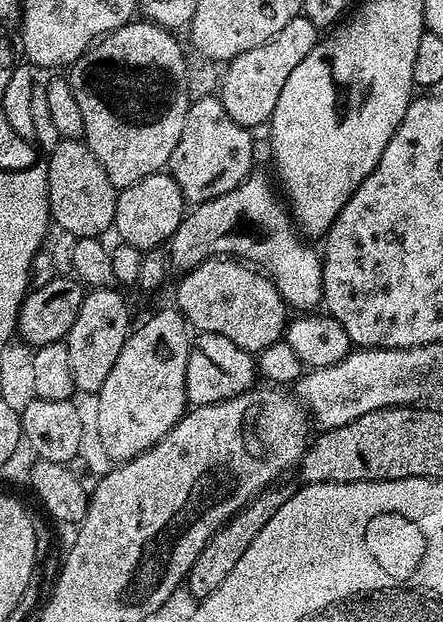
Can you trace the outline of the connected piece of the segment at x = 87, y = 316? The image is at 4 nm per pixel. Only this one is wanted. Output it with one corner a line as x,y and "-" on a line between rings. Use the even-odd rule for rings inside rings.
111,286
89,290
78,309
78,317
74,317
74,325
70,325
68,330
66,342
70,353
70,373
74,373
77,392
100,392
102,385
106,385
106,377
110,377
110,369
114,369
114,361
118,361
118,353
122,353
122,345
126,345
128,340
128,307
119,295
121,292
114,290

